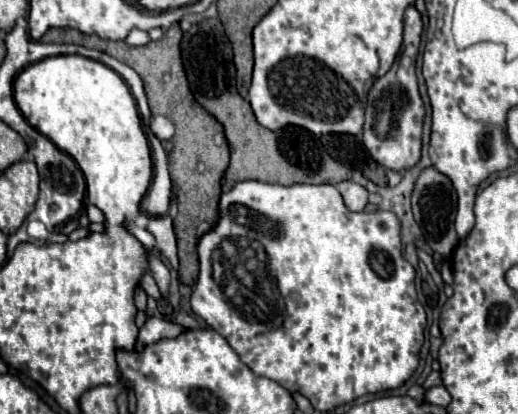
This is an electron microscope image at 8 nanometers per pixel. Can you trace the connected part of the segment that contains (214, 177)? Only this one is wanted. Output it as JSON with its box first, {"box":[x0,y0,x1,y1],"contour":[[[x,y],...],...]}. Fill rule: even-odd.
{"box":[60,25,230,285],"contour":[[[172,25],[160,41],[150,41],[150,45],[144,47],[132,47],[124,41],[110,41],[100,37],[90,37],[84,33],[78,33],[76,29],[60,29],[60,43],[74,43],[98,49],[102,53],[110,53],[112,57],[118,57],[118,61],[126,61],[144,81],[146,85],[146,97],[150,101],[152,115],[164,115],[168,117],[176,133],[170,139],[172,151],[168,155],[170,159],[170,177],[174,183],[176,193],[176,205],[178,215],[174,217],[174,231],[178,237],[178,255],[180,255],[180,281],[186,285],[194,285],[198,277],[198,225],[208,223],[210,227],[216,227],[220,213],[218,213],[218,201],[220,201],[220,181],[228,167],[230,151],[224,137],[222,125],[206,111],[200,103],[196,103],[186,73],[182,69],[182,57],[180,57],[180,39],[182,29],[180,25]]]}

